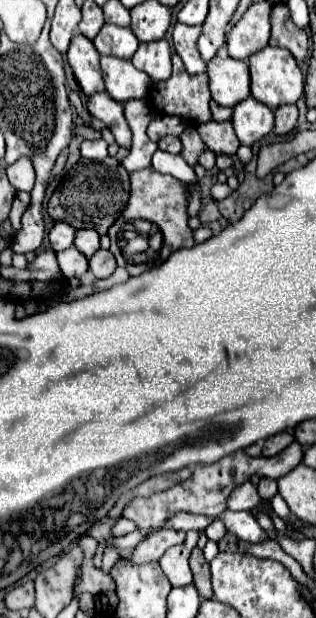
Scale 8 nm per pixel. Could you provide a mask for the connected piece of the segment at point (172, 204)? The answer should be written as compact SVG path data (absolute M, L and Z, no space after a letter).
M152 167L140 169L130 174L130 201L122 217L132 217L132 219L146 219L150 223L156 223L164 235L164 245L162 245L162 259L166 259L172 251L182 249L182 247L192 247L192 231L188 227L188 215L186 215L186 185L174 179L172 175L164 175L154 171Z

